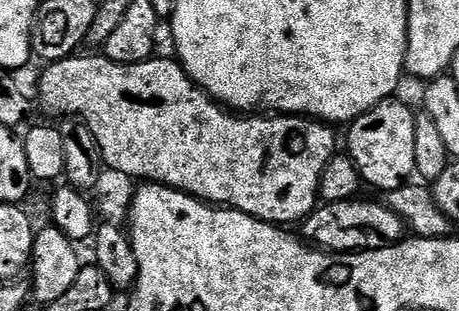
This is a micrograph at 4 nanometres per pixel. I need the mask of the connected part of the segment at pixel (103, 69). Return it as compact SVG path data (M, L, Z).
M105 55L82 56L65 57L62 61L52 61L45 66L46 70L42 73L42 86L38 89L38 101L52 116L58 117L57 119L77 119L84 122L92 131L92 135L96 135L96 143L102 152L105 168L122 171L142 183L157 183L166 185L169 189L179 189L181 193L189 193L190 196L197 197L199 201L205 201L215 207L239 209L241 213L247 213L256 219L267 221L269 225L279 227L290 227L293 221L301 223L305 221L312 210L318 208L320 204L318 196L320 175L324 175L324 167L328 167L328 163L340 149L340 137L334 134L335 126L333 124L305 115L239 115L215 101L205 89L201 89L187 75L181 64L174 59L171 61L151 59L131 65L121 65L108 60Z

